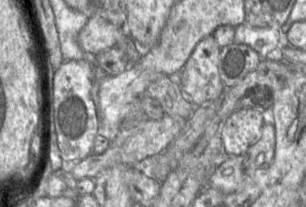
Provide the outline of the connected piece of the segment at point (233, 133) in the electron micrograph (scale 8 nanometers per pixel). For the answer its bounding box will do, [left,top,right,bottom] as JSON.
[222,108,267,155]

